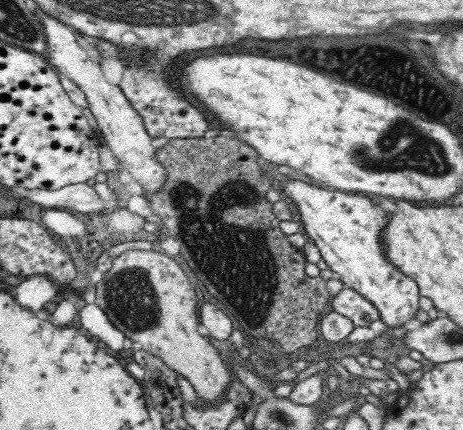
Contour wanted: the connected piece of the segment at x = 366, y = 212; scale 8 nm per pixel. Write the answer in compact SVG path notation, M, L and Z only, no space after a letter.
M283 176L283 179L277 178L276 185L281 186L281 191L295 203L307 239L317 246L321 259L336 278L373 304L387 325L412 324L417 309L420 309L420 293L417 282L392 265L383 250L379 235L387 225L385 208L366 194L327 188L310 179Z

